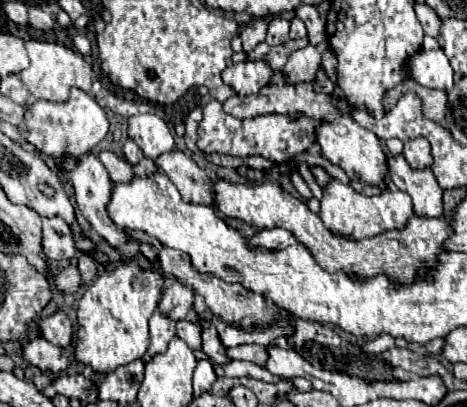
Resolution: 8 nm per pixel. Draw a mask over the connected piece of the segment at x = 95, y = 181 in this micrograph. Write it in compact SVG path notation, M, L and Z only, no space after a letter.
M84 154L74 166L66 166L64 168L66 174L68 174L68 180L72 182L74 186L74 194L76 194L76 202L78 202L78 208L82 212L82 216L90 222L90 226L116 250L120 252L122 256L122 262L124 260L134 260L136 254L142 254L150 264L154 264L158 260L158 248L152 246L152 244L146 244L146 242L134 242L128 238L126 230L120 230L116 228L116 224L112 224L110 216L108 216L108 200L112 196L112 180L108 176L108 170L104 168L104 164L92 156L92 154Z

